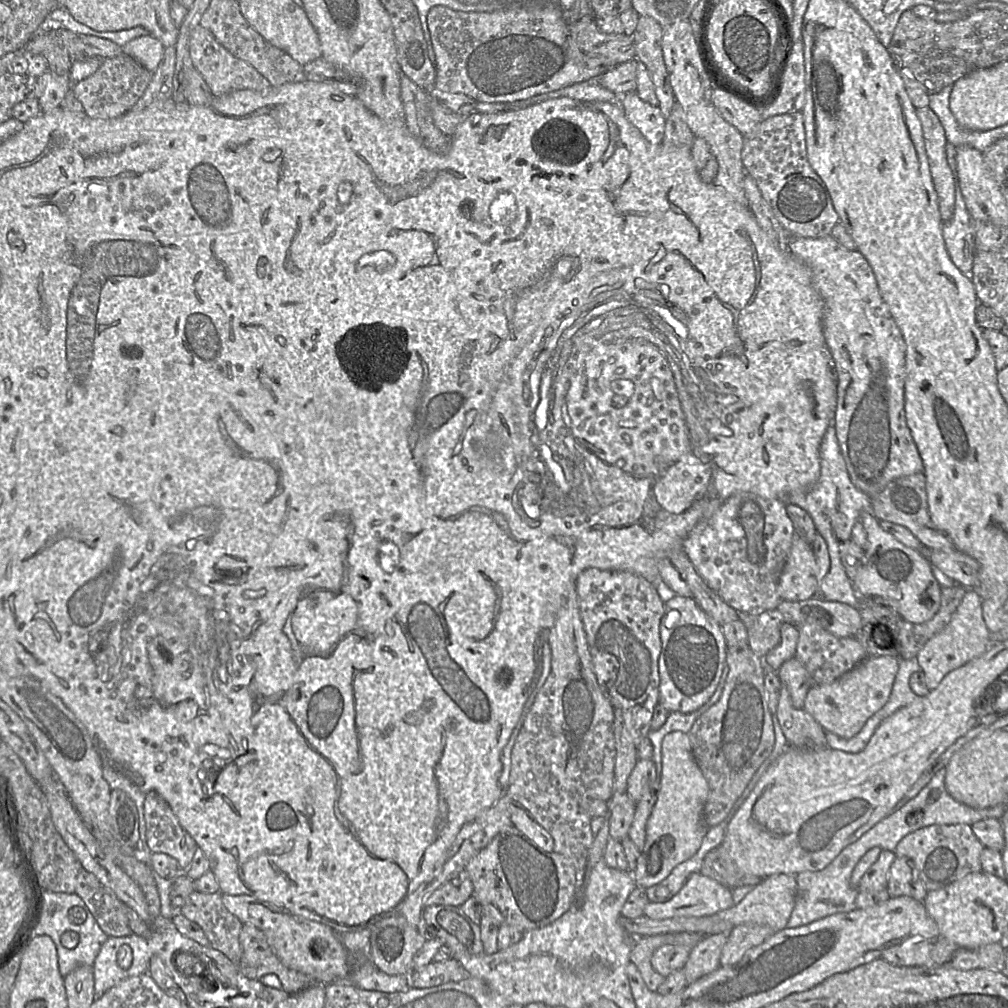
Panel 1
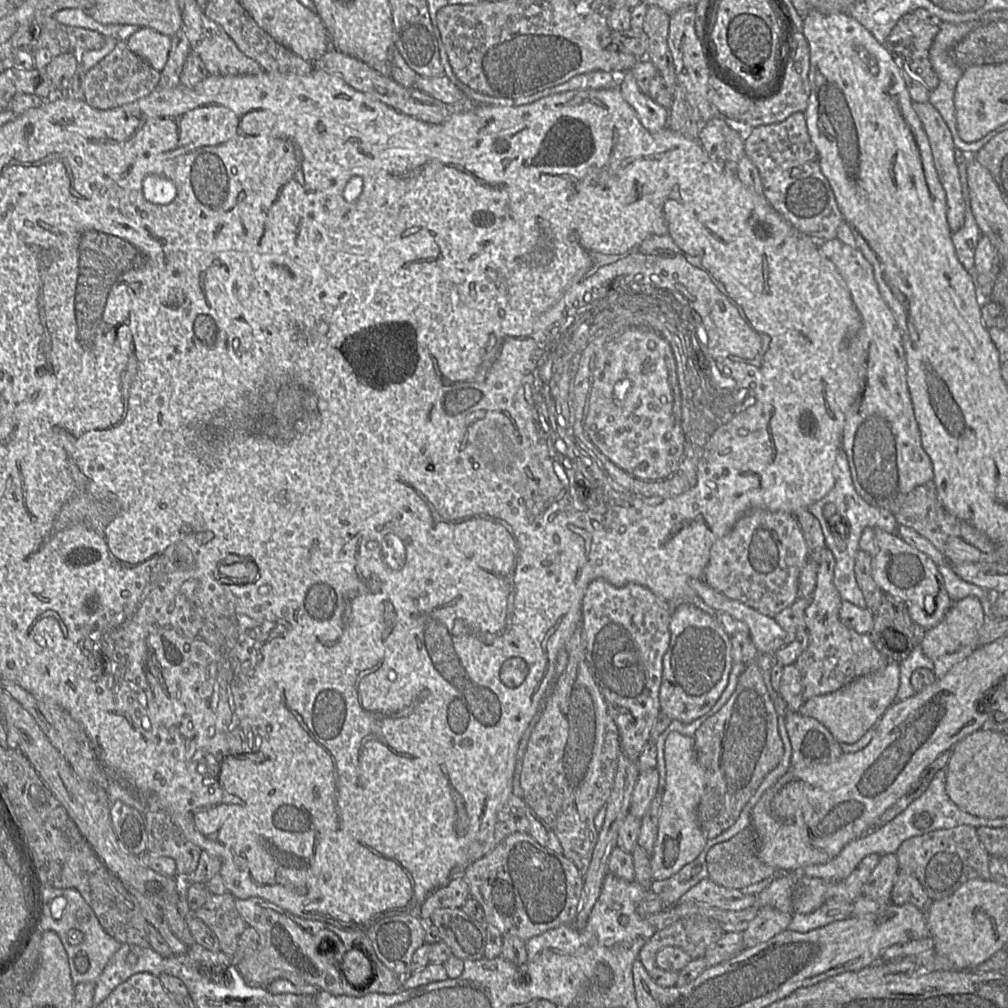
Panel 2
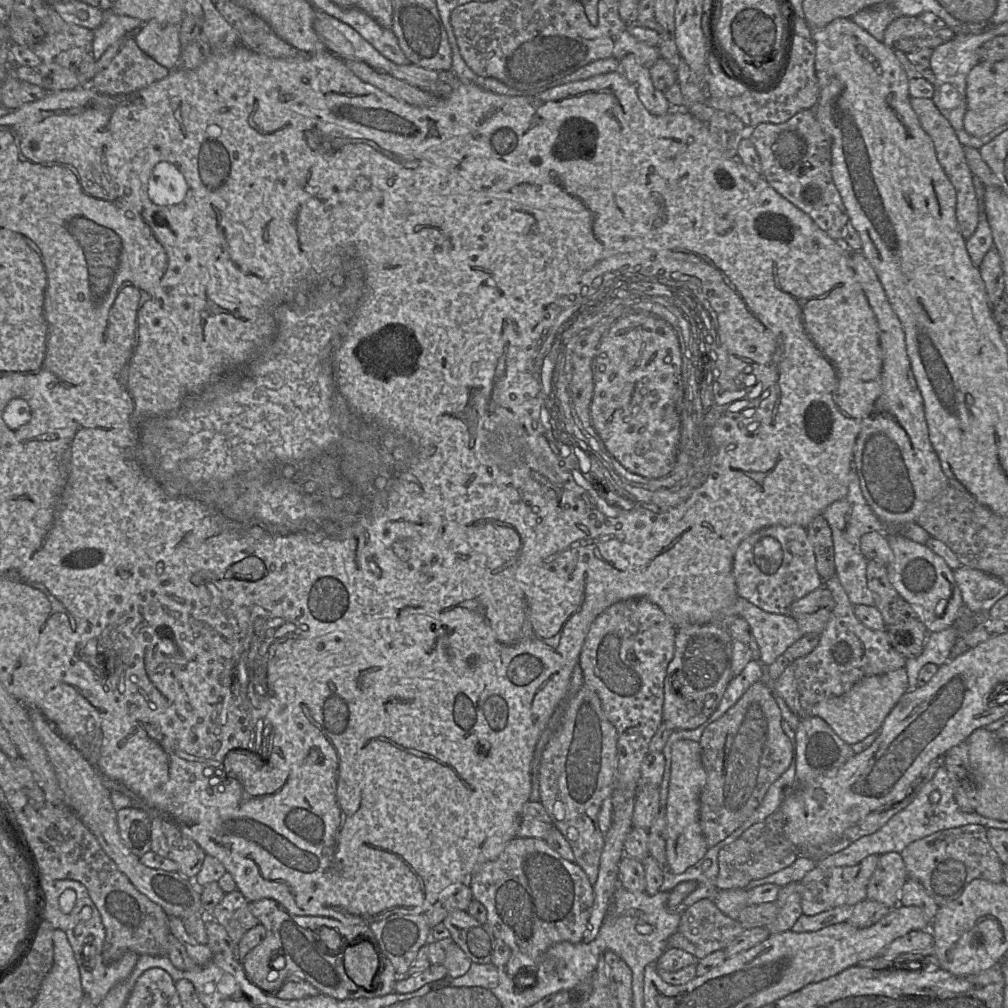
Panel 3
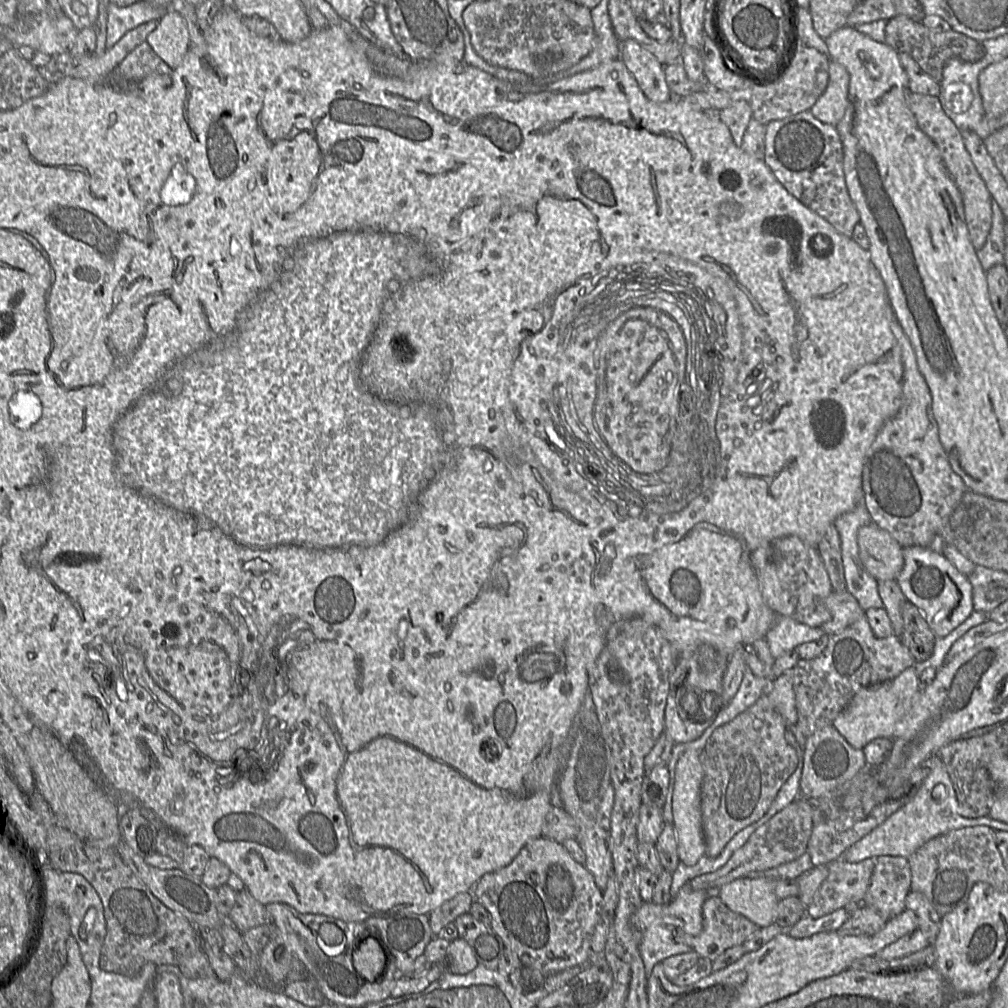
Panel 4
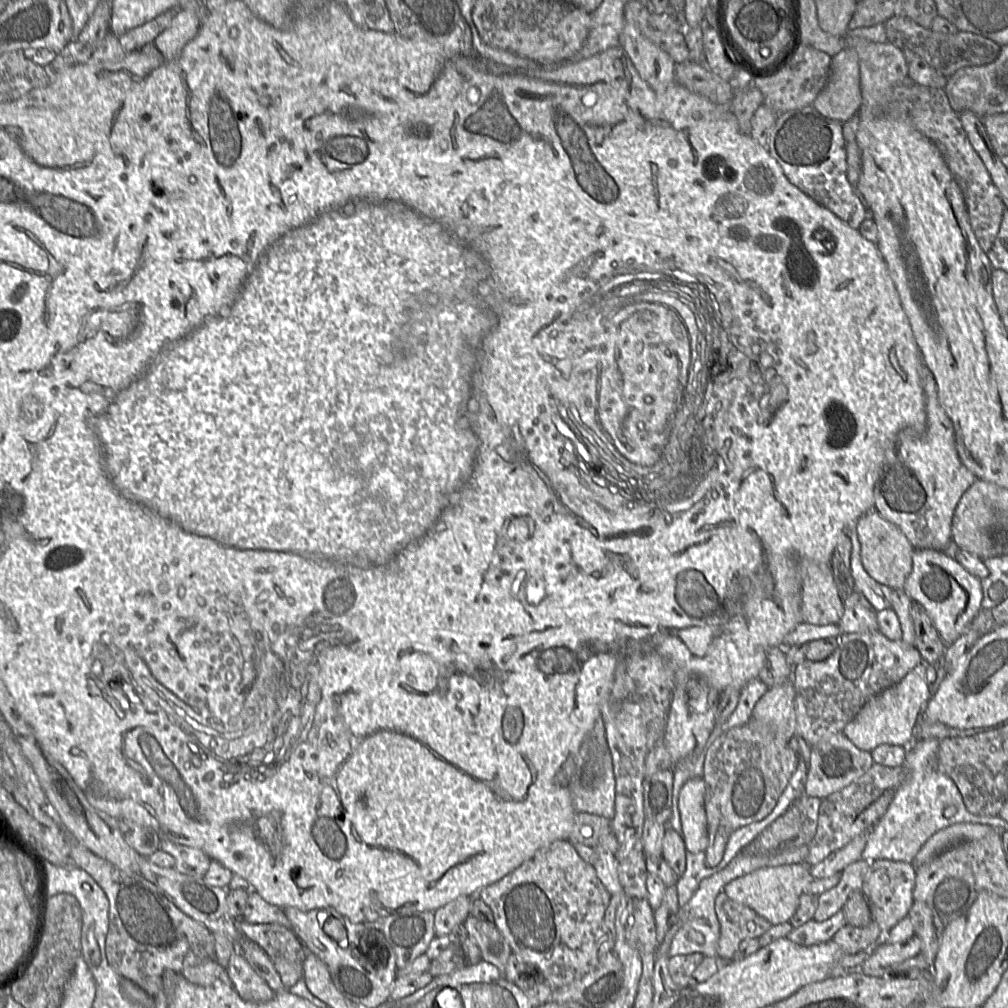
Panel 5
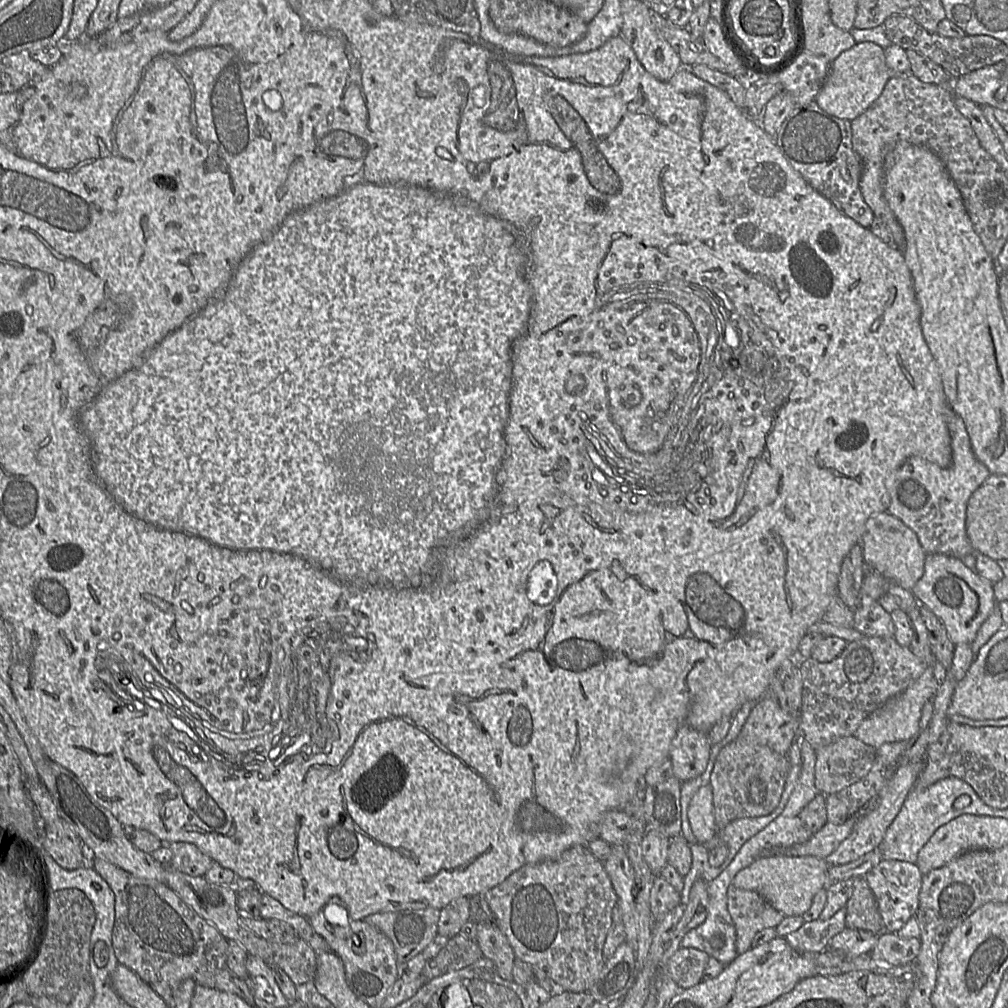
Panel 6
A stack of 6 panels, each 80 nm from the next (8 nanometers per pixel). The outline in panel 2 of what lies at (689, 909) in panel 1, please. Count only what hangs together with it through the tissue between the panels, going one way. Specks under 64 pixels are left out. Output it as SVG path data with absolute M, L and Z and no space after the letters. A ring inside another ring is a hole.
M708 877L684 893L676 904L696 901L721 910L740 911L753 906L755 899L755 895L744 894L740 889L725 888Z

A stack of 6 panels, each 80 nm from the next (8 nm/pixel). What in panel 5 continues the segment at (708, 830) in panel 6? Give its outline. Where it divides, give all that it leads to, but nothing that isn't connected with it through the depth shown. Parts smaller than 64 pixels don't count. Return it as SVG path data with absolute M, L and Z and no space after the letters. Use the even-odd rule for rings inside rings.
M695 777L683 785L679 794L681 836L687 852L702 852L708 846L705 792L706 786L703 777Z

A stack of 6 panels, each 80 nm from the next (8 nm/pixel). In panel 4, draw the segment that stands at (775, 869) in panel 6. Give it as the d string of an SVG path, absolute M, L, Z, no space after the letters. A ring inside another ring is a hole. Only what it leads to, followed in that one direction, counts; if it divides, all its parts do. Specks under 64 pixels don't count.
M740 878L725 884L716 895L733 912L740 914L760 927L776 921L779 899L774 893L777 880Z

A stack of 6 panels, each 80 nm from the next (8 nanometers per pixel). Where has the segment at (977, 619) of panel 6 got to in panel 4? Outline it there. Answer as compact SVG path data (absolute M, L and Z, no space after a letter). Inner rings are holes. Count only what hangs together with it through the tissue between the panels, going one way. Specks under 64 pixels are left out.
M911 546L911 547L904 547L903 548L903 556L904 556L904 566L899 574L899 576L896 579L897 584L901 588L902 592L904 593L906 599L913 603L915 606L917 606L922 613L924 614L927 623L929 624L932 631L935 633L937 637L945 637L948 634L950 634L956 627L958 627L960 624L962 624L973 612L973 587L972 584L969 581L969 578L967 575L962 574L959 572L955 566L942 555L941 552L937 552L931 547L920 547L920 546Z

